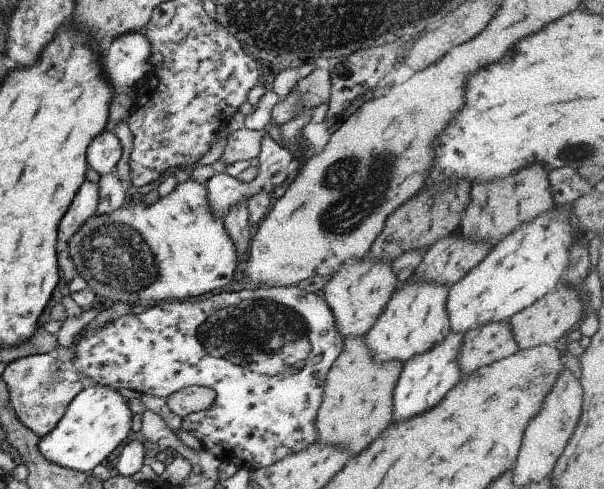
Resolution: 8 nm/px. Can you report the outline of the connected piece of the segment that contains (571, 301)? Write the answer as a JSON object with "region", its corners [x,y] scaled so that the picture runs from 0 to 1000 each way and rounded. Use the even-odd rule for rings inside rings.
{"region":[[[924,581],[917,595],[911,595],[877,626],[849,642],[841,661],[848,671],[848,691],[858,703],[859,716],[891,708],[891,703],[917,703],[924,691],[937,683],[940,671],[957,658],[964,642],[964,618],[950,605],[950,593],[940,583]]]}

